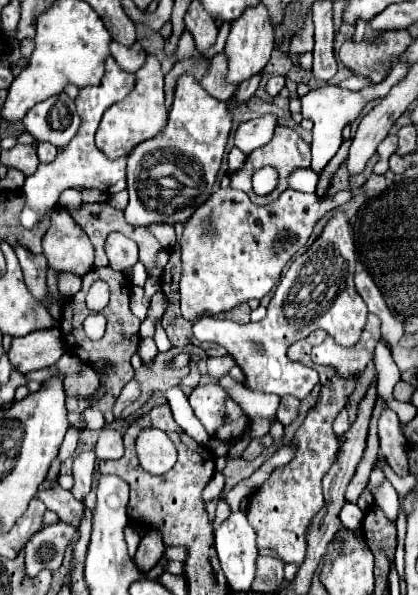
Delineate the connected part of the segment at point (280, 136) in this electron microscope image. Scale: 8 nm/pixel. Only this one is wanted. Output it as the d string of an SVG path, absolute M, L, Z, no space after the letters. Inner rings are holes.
M279 125L279 127L275 129L273 139L271 139L265 147L255 149L253 153L249 153L249 155L247 155L247 161L245 161L245 165L243 165L243 169L231 175L231 187L245 191L245 193L251 197L253 203L265 205L265 203L269 203L271 199L277 199L277 197L287 189L287 177L289 177L289 173L291 173L295 167L309 167L309 163L311 163L311 149L309 149L309 145L307 145L293 129ZM265 165L271 165L271 167L277 169L277 173L279 173L279 183L277 183L277 187L275 187L269 195L255 195L255 191L253 191L253 187L251 187L251 175L253 175L253 171L257 171L257 169L261 169L261 167L265 167Z

